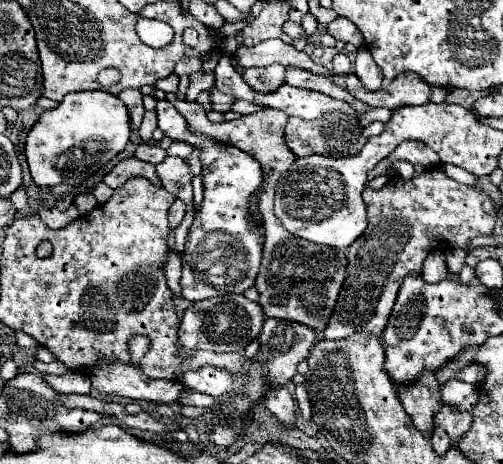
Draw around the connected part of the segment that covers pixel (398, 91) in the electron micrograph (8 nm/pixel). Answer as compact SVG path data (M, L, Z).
M401 72L387 90L377 90L377 92L369 92L363 90L363 86L359 86L359 78L355 78L355 74L347 74L347 92L351 96L355 96L357 100L361 100L363 104L377 108L389 108L395 110L399 106L421 106L421 104L429 104L431 100L431 92L433 92L433 84L425 82L423 78L419 78L415 72Z

